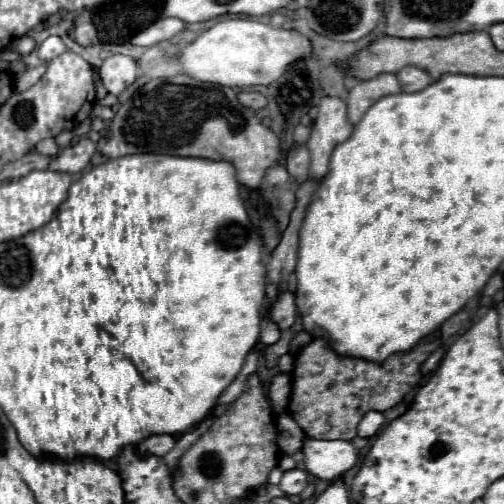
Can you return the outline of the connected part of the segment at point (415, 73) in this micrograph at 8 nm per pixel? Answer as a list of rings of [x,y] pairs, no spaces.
[[[414,66],[402,68],[398,72],[398,80],[400,80],[400,86],[402,86],[404,92],[420,92],[420,90],[424,90],[426,86],[430,86],[434,82],[430,78],[430,74],[426,74],[420,68],[414,68]]]

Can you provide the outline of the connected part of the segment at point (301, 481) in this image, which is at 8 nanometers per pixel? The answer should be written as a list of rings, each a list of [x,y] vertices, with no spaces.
[[[294,468],[294,470],[288,470],[284,472],[284,478],[280,482],[280,490],[286,494],[286,496],[298,496],[308,484],[308,474],[300,468]]]

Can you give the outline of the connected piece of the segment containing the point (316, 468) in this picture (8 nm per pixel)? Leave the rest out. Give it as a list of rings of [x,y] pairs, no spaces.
[[[306,440],[304,448],[304,464],[310,474],[320,480],[334,482],[344,472],[356,466],[358,454],[352,442],[346,440]]]

